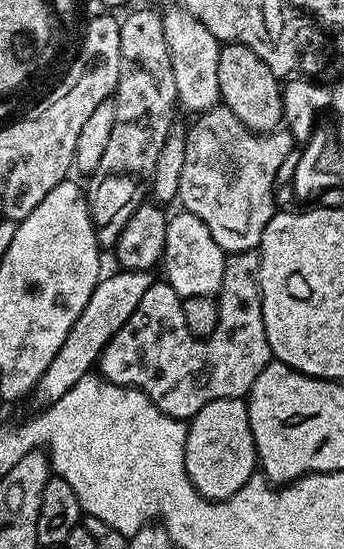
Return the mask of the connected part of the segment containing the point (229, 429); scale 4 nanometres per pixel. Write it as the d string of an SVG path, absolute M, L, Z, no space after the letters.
M241 397L216 399L208 403L195 417L189 418L186 430L186 474L201 497L209 501L223 501L248 479L255 476L258 449L254 446L248 404Z

